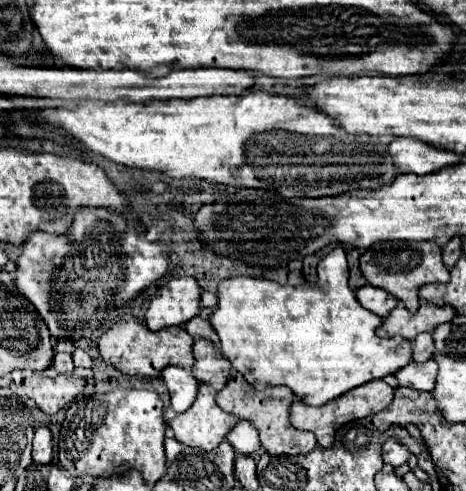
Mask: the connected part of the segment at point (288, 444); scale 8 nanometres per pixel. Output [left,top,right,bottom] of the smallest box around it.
[216,375,316,455]

